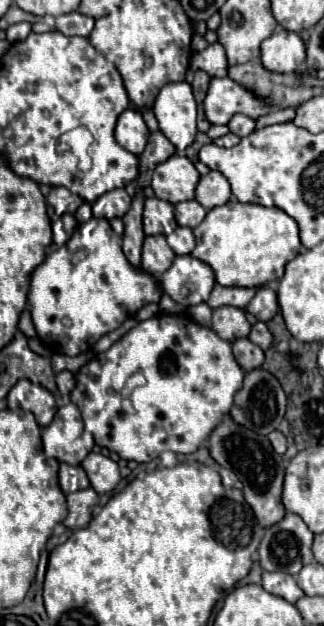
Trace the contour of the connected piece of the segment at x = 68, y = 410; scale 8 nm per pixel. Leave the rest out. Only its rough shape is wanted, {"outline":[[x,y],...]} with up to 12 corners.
{"outline":[[75,404],[41,430],[47,458],[81,464],[95,446]]}

